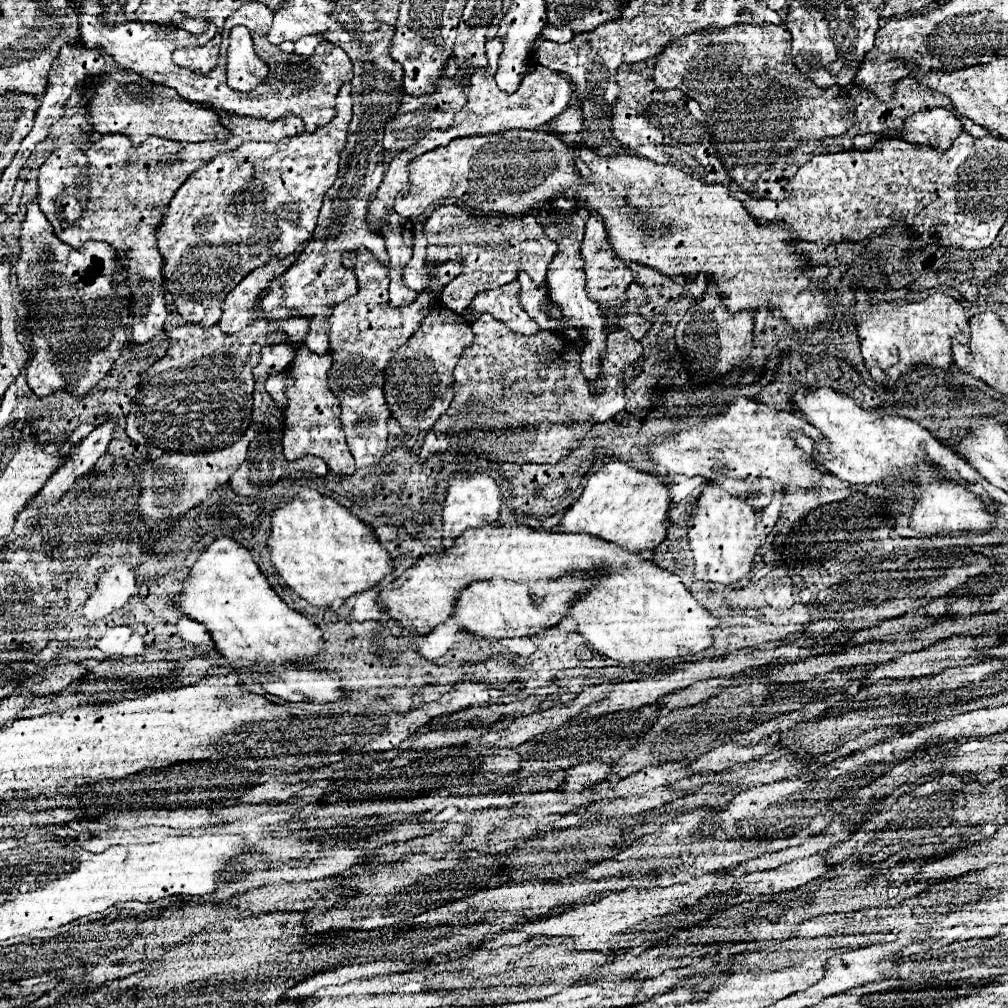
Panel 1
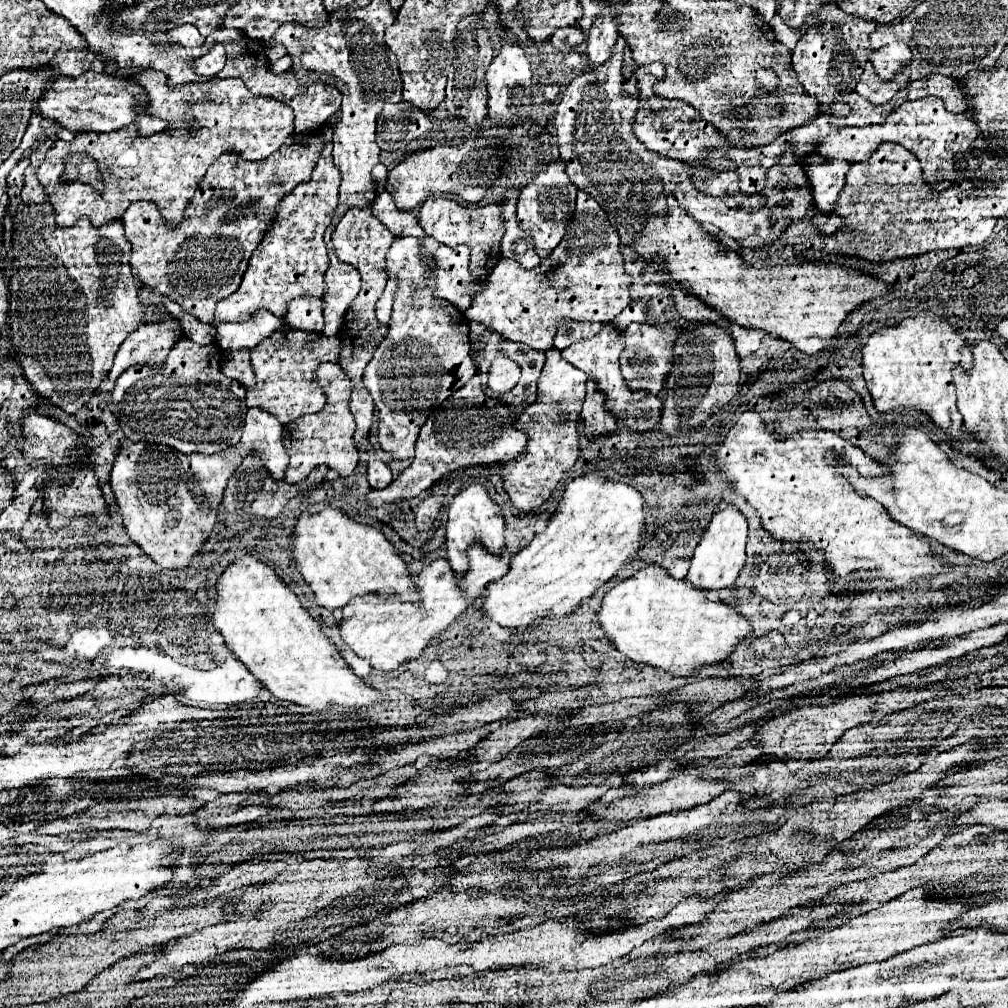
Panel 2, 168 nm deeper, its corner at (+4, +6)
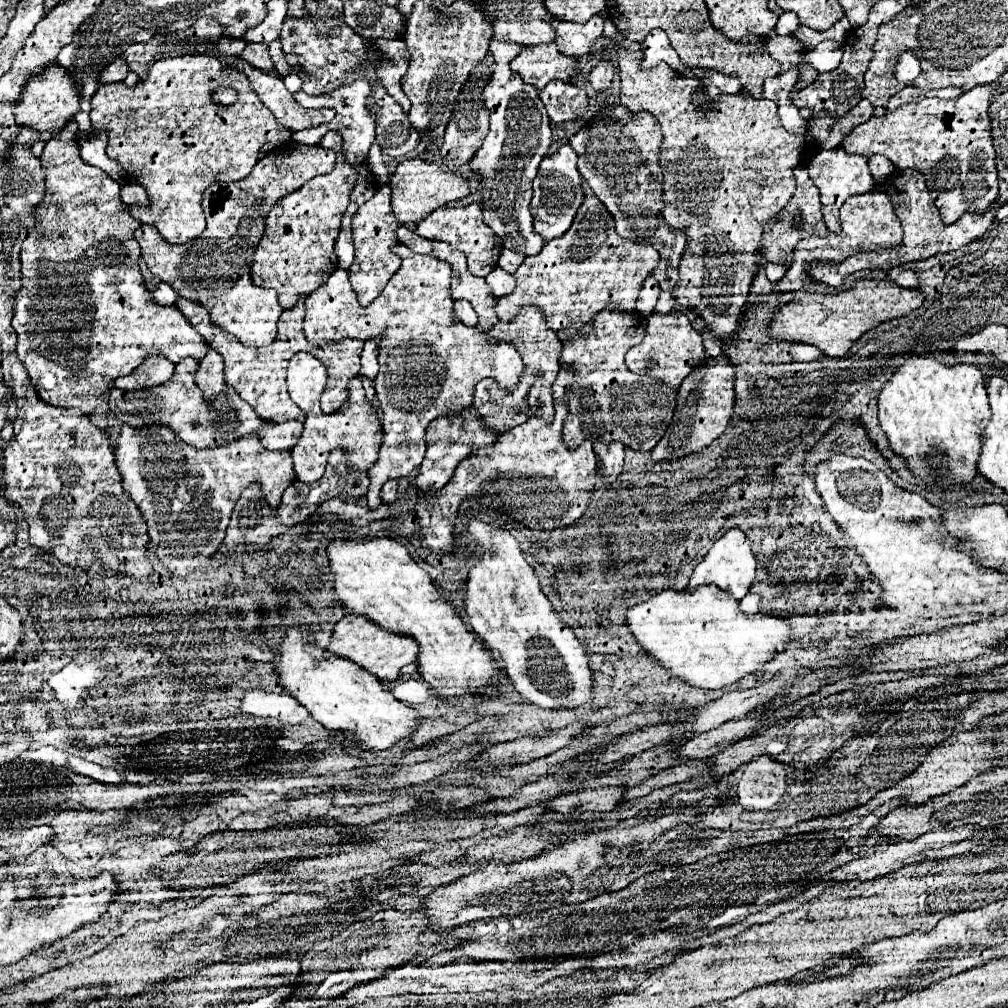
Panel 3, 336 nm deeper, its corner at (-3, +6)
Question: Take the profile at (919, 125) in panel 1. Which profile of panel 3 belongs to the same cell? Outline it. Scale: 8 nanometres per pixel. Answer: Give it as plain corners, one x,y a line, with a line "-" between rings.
999,79
995,83
977,85
975,89
963,93
957,99
923,99
919,103
901,105
895,111
889,111
881,117
873,117
867,123
855,127
849,137
841,143
847,153
859,153
869,157
871,153
881,153
891,159
897,169
915,169
923,173
927,181
927,189
933,195
937,209
941,211
941,219
945,225
955,223
965,213
985,213
997,199
999,179
995,169
995,149
991,143
991,119
987,115
991,95
997,89

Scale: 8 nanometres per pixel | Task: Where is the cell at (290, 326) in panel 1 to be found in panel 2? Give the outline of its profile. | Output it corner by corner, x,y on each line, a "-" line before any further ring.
328,143
312,173
312,181
296,187
278,205
276,221
252,253
240,287
230,297
216,303
216,323
246,323
258,309
268,309
276,317
284,317
292,299
322,297
324,273
328,269
324,231
338,205
338,185
340,171
332,163
332,143

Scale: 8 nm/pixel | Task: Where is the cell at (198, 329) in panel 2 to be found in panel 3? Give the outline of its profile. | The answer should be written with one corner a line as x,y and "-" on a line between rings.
157,283
157,285
151,289
151,297
155,299
155,303
171,305
171,303
173,303
173,297
177,297
177,293
175,293
167,283

